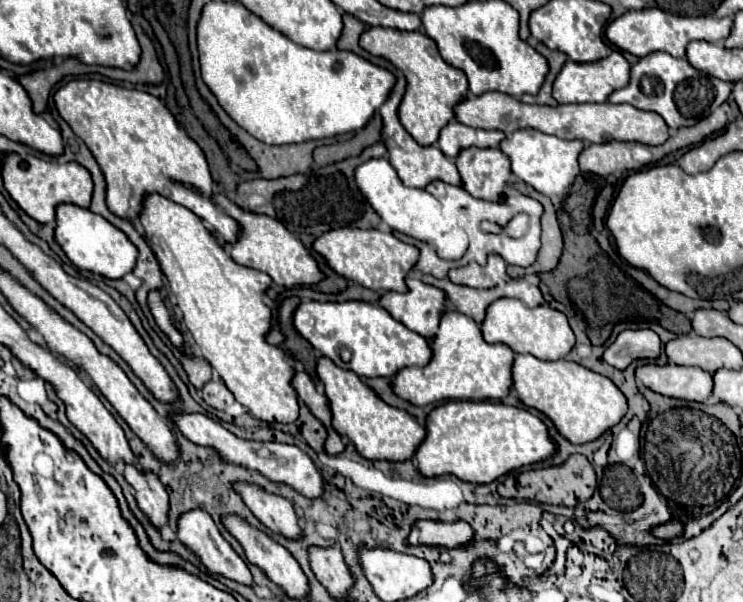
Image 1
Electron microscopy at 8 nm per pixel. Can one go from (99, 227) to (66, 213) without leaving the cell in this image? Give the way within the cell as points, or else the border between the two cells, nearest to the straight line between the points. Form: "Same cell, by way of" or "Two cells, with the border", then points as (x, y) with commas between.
Same cell, by way of (97, 232)

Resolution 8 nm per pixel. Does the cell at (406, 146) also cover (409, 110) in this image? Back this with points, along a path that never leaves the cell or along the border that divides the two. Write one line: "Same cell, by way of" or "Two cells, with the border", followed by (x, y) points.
Two cells, with the border (399, 71), (406, 77), (406, 93), (404, 93), (398, 107), (400, 123), (420, 145), (437, 144)

